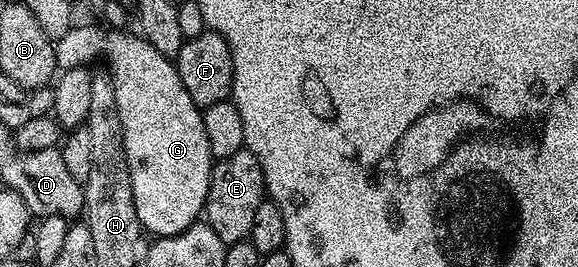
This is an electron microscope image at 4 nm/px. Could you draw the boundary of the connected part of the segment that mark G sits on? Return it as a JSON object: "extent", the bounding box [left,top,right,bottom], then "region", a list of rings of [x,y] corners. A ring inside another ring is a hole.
{"extent":[55,24,214,238],"region":[[[84,24],[81,28],[80,25],[74,26],[61,40],[55,41],[56,63],[61,69],[83,68],[95,65],[95,60],[99,56],[104,56],[105,62],[108,63],[106,71],[114,82],[114,99],[118,101],[118,118],[122,118],[122,138],[124,139],[126,166],[130,166],[130,186],[134,190],[134,210],[138,210],[140,227],[145,233],[153,232],[151,235],[156,238],[182,234],[191,224],[197,223],[201,219],[206,194],[210,190],[214,158],[210,154],[210,142],[206,142],[206,126],[202,126],[203,111],[196,105],[194,98],[190,98],[190,94],[186,94],[186,86],[182,86],[182,78],[178,78],[176,65],[169,57],[158,54],[158,50],[154,50],[154,46],[150,46],[150,42],[146,42],[143,36],[139,34],[131,36],[131,31],[128,30],[109,30],[104,26],[99,27],[95,28],[92,24]]]}

